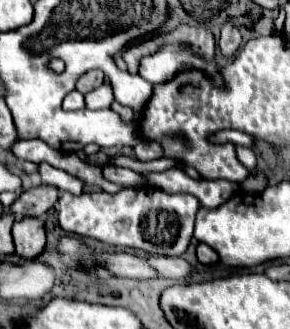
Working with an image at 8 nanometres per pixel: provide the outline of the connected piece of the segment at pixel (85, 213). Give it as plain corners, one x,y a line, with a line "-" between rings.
149,186
127,188
117,194
91,190
73,196
69,192
61,192
57,200
59,224
65,232
91,236
113,246
127,246
151,256
181,256
193,238
197,210
199,200
195,196
165,194

